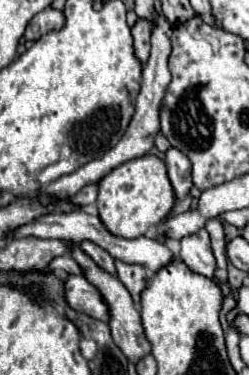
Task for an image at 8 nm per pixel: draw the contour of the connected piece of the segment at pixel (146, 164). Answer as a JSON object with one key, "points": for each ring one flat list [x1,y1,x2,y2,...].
{"points":[[145,155,115,167,99,181,97,187,97,209,101,223,109,233,125,239,145,235,145,231,151,225,163,221,163,217,167,217,171,207,175,205,175,193,171,189,171,183,167,181,167,167,155,155]]}

